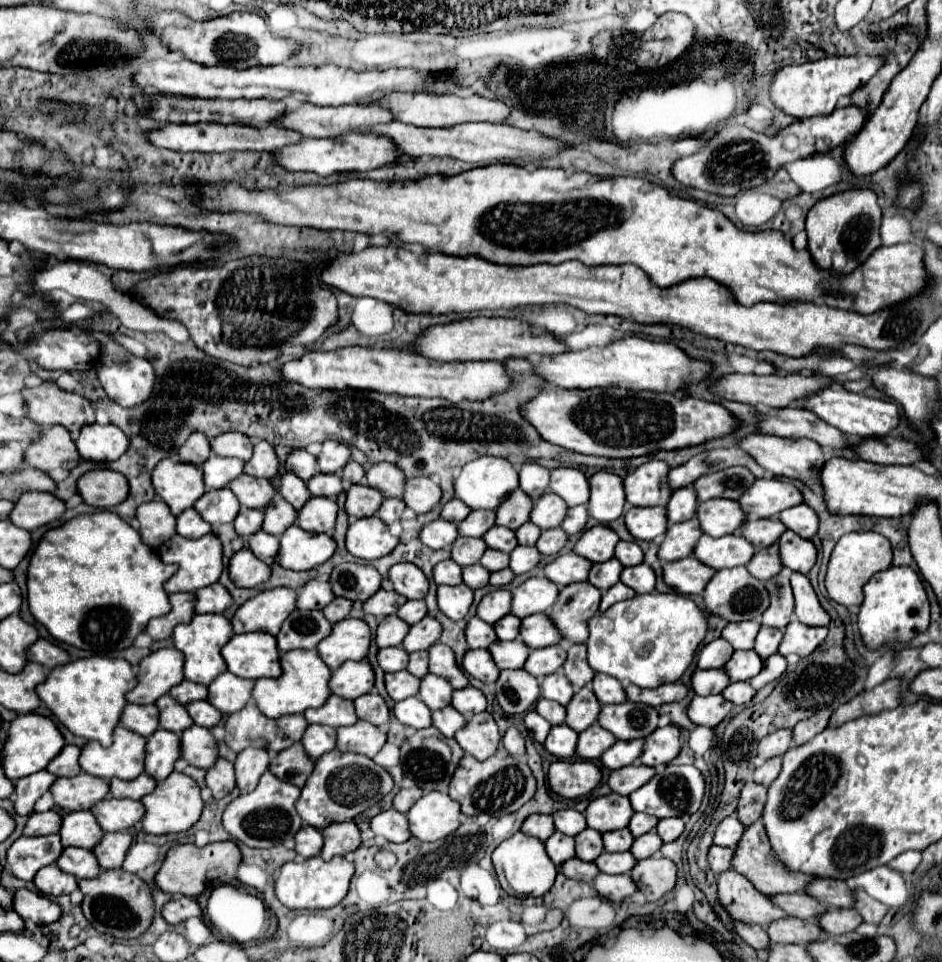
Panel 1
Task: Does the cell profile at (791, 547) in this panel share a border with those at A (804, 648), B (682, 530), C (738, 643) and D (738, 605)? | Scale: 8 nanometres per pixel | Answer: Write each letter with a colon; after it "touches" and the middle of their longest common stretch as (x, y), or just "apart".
A: apart
B: apart
C: apart
D: apart

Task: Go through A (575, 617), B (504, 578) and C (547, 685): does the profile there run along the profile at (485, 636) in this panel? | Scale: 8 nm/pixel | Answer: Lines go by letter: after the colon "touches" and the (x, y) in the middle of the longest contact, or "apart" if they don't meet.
A: apart
B: apart
C: apart

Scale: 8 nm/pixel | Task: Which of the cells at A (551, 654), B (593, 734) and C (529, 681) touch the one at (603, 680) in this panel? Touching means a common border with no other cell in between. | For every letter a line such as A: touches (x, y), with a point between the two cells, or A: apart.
A: apart
B: apart
C: apart

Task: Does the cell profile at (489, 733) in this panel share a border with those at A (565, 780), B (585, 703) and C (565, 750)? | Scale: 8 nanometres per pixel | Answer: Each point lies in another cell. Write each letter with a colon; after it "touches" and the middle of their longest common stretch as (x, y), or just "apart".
A: apart
B: apart
C: apart

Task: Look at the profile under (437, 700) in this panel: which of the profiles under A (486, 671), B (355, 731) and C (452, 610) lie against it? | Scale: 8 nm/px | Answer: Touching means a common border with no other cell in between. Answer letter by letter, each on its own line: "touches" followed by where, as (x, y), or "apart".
A: apart
B: apart
C: apart

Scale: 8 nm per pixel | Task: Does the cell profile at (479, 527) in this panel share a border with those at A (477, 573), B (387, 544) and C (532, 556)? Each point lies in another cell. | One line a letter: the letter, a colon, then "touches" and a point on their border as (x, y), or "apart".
A: apart
B: apart
C: apart

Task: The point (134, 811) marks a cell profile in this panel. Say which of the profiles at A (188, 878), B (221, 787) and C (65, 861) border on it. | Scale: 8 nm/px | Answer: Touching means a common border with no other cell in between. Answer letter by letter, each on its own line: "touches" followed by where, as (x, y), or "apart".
A: apart
B: apart
C: apart

